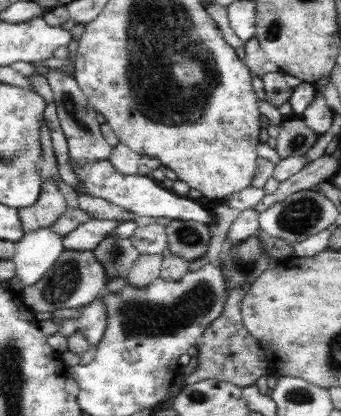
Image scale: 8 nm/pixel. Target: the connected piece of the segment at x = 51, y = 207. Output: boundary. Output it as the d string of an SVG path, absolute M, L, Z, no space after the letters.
M60 175L48 177L43 182L36 205L28 209L18 209L23 235L49 228L67 209L60 189Z

